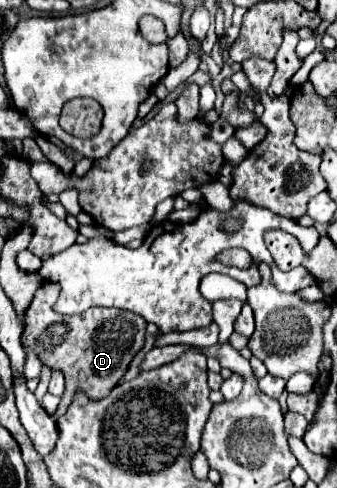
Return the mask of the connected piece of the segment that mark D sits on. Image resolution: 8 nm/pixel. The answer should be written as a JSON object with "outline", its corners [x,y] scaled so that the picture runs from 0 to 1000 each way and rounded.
{"outline":[[[175,580],[128,584],[104,600],[74,641],[80,707],[110,723],[110,732],[134,752],[181,756],[199,781],[193,805],[181,814],[169,842],[157,846],[157,859],[175,859],[199,842],[223,797],[246,797],[264,809],[264,818],[318,814],[323,801],[377,764],[395,732],[424,715],[436,670],[430,654],[418,654],[407,641],[383,641],[365,633],[270,629],[258,633],[258,641],[240,645],[181,645],[157,633],[178,594]]]}

